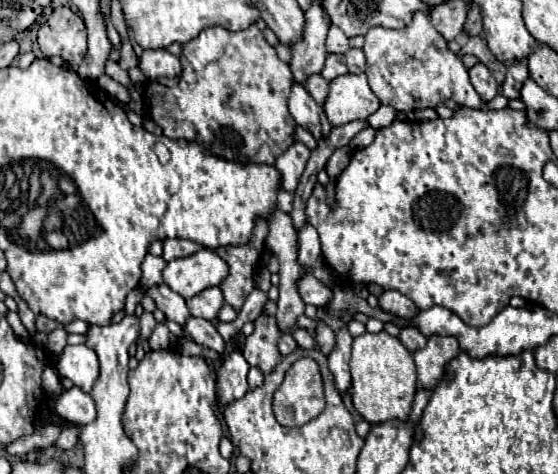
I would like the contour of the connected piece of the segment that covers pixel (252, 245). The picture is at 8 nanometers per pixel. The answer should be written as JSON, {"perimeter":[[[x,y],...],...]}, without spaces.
{"perimeter":[[[257,220],[255,232],[245,246],[225,246],[217,248],[215,252],[229,264],[229,276],[221,282],[221,290],[225,296],[225,302],[231,304],[235,310],[241,310],[247,294],[255,288],[253,272],[255,264],[265,248],[265,238],[269,234],[267,220]]]}

